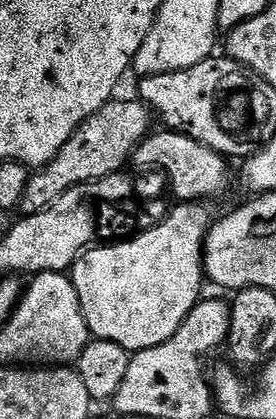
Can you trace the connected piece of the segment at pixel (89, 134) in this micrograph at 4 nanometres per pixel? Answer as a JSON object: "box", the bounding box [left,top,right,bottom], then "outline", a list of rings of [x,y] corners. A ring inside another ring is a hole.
{"box":[19,98,155,216],"outline":[[[114,98],[99,109],[91,118],[87,118],[71,134],[71,138],[55,154],[50,164],[38,168],[30,175],[27,182],[27,190],[23,190],[19,208],[24,215],[35,216],[37,213],[47,210],[67,190],[78,188],[81,184],[91,184],[96,181],[116,176],[122,171],[124,164],[130,163],[134,150],[150,135],[155,124],[154,113],[142,104],[140,99],[120,100]],[[150,127],[150,128],[149,128]]]}

